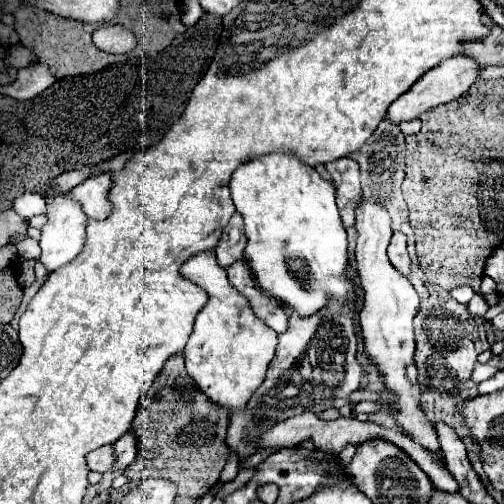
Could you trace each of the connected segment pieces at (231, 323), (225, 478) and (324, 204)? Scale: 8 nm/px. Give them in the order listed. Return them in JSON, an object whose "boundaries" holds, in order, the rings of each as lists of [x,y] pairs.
{"boundaries":[[[[214,250],[188,258],[180,266],[180,274],[208,292],[208,302],[196,314],[194,330],[184,348],[186,370],[200,390],[216,404],[226,406],[228,410],[244,408],[244,400],[252,396],[266,376],[266,368],[276,352],[278,334],[252,312],[248,298],[230,284]]],[[[230,452],[230,458],[228,458],[228,464],[224,466],[224,470],[222,470],[222,474],[220,474],[220,484],[226,484],[226,482],[232,482],[234,478],[236,478],[236,474],[238,474],[238,468],[236,468],[236,464],[232,464],[232,452]]],[[[290,152],[264,154],[240,164],[228,186],[234,206],[244,218],[248,238],[244,256],[256,274],[258,286],[266,294],[290,304],[292,310],[300,312],[300,316],[318,312],[322,304],[328,304],[328,300],[338,300],[342,304],[354,302],[354,294],[344,276],[344,268],[348,264],[348,236],[334,202],[334,186],[324,180],[314,166],[304,164]]]]}

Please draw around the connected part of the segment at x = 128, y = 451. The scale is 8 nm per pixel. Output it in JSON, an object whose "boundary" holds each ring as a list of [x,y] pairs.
{"boundary":[[[130,430],[126,432],[122,438],[118,438],[118,442],[114,444],[114,456],[116,456],[116,464],[112,470],[118,470],[118,468],[126,468],[134,456],[138,452],[138,438],[136,434]]]}

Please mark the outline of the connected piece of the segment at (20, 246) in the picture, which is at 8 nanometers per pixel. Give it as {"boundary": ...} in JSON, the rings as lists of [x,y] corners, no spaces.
{"boundary":[[[26,237],[24,240],[15,244],[18,257],[28,260],[36,259],[41,254],[39,242],[36,239]]]}

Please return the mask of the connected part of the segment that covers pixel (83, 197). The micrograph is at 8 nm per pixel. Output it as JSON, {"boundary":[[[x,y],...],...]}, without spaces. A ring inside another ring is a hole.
{"boundary":[[[104,172],[100,176],[92,176],[92,178],[84,180],[80,186],[72,188],[70,196],[82,204],[88,218],[104,220],[112,212],[112,202],[108,198],[110,188],[112,188],[112,174]]]}

